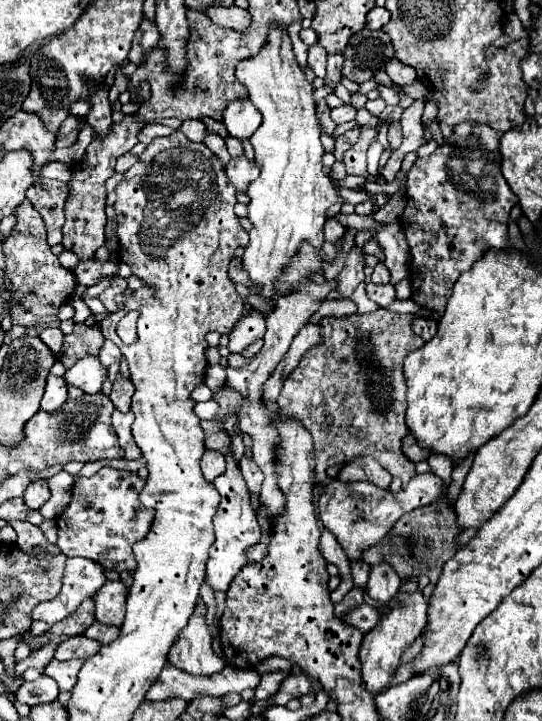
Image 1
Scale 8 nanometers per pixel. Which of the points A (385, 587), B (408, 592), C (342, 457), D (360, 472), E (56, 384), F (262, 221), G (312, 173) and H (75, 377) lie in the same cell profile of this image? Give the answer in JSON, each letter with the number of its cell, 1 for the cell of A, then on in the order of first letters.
{"A":1,"B":2,"C":3,"D":4,"E":5,"F":6,"G":6,"H":7}

